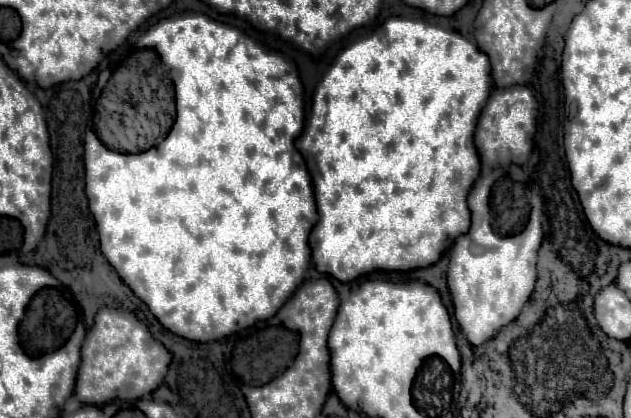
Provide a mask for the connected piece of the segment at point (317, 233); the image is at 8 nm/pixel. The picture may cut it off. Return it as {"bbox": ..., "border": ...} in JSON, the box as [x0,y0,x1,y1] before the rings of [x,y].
{"bbox":[298,18,492,282],"border":[[[390,18],[376,34],[354,42],[338,56],[336,64],[328,70],[328,74],[322,78],[322,82],[314,92],[312,116],[308,120],[302,138],[298,140],[298,150],[304,154],[304,160],[308,162],[308,170],[314,180],[314,194],[316,194],[320,220],[310,234],[310,248],[316,268],[322,274],[334,276],[340,282],[352,282],[358,276],[368,274],[372,270],[392,272],[392,270],[412,270],[412,268],[430,266],[440,260],[442,252],[446,252],[446,248],[452,242],[452,236],[456,240],[460,234],[464,234],[470,228],[470,210],[466,204],[466,196],[480,174],[480,158],[474,146],[474,128],[480,110],[486,104],[490,88],[492,88],[492,78],[490,78],[488,56],[474,42],[466,40],[460,32],[434,26],[420,18]]]}

